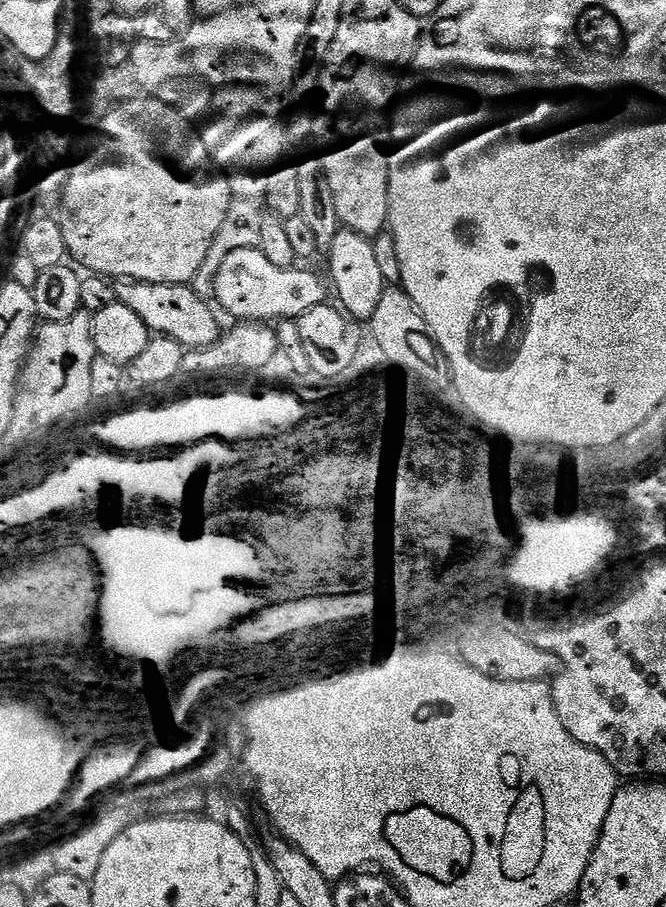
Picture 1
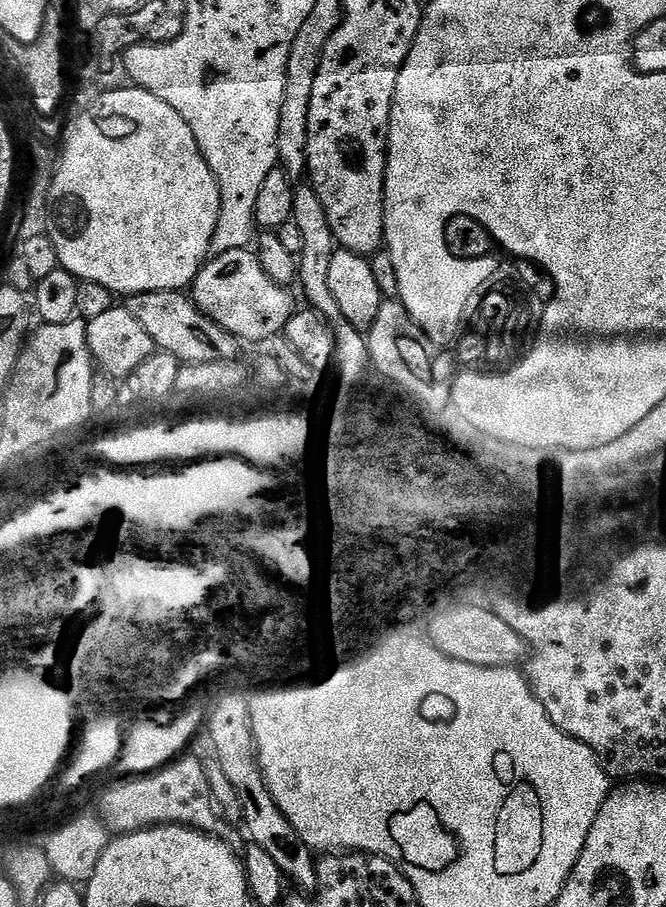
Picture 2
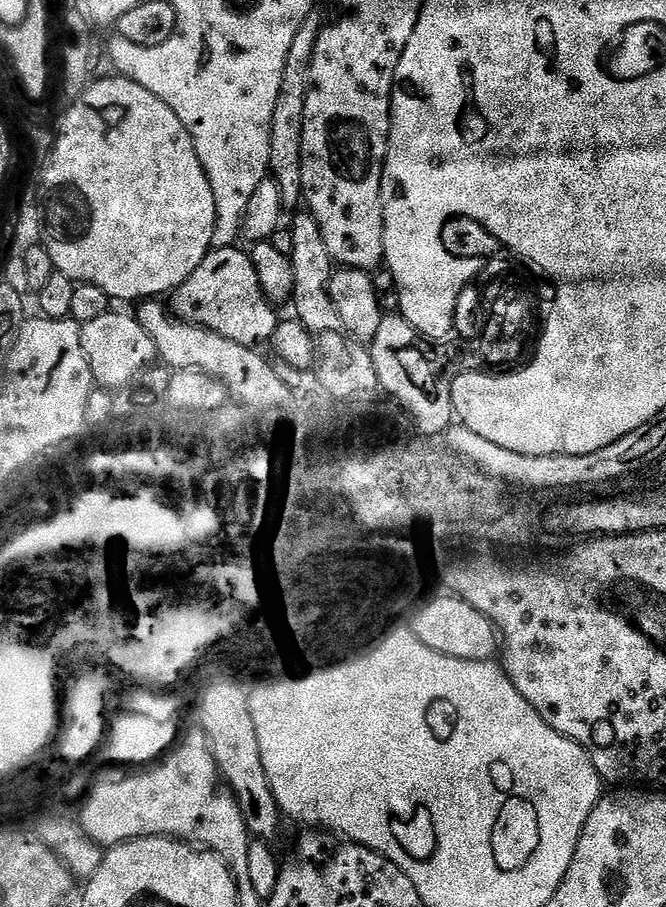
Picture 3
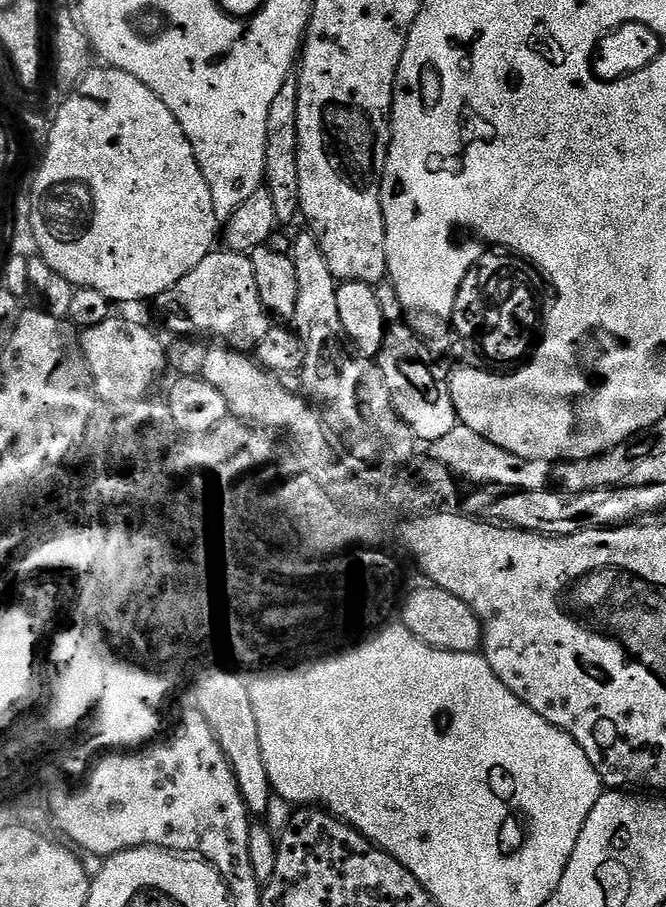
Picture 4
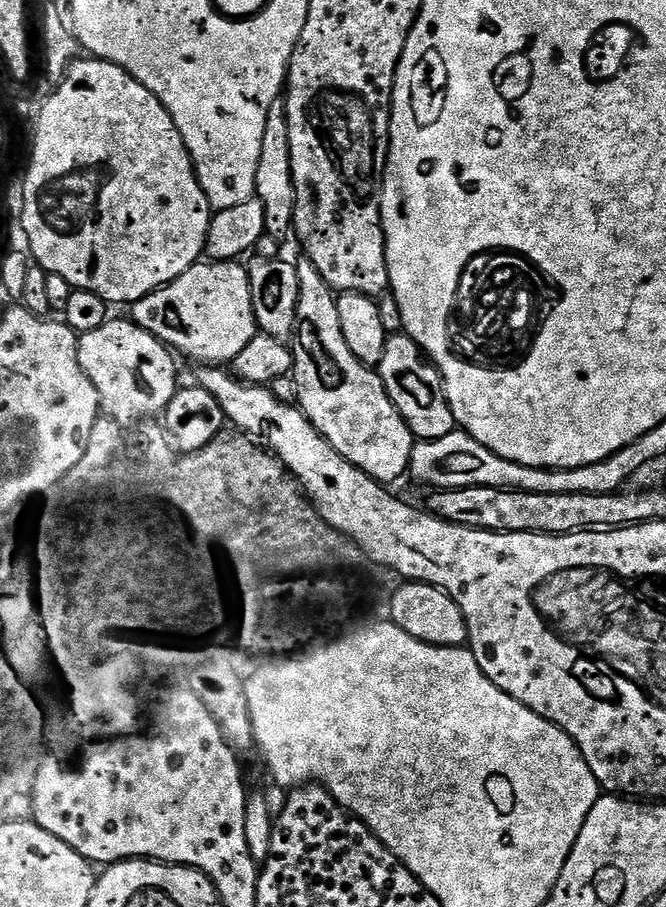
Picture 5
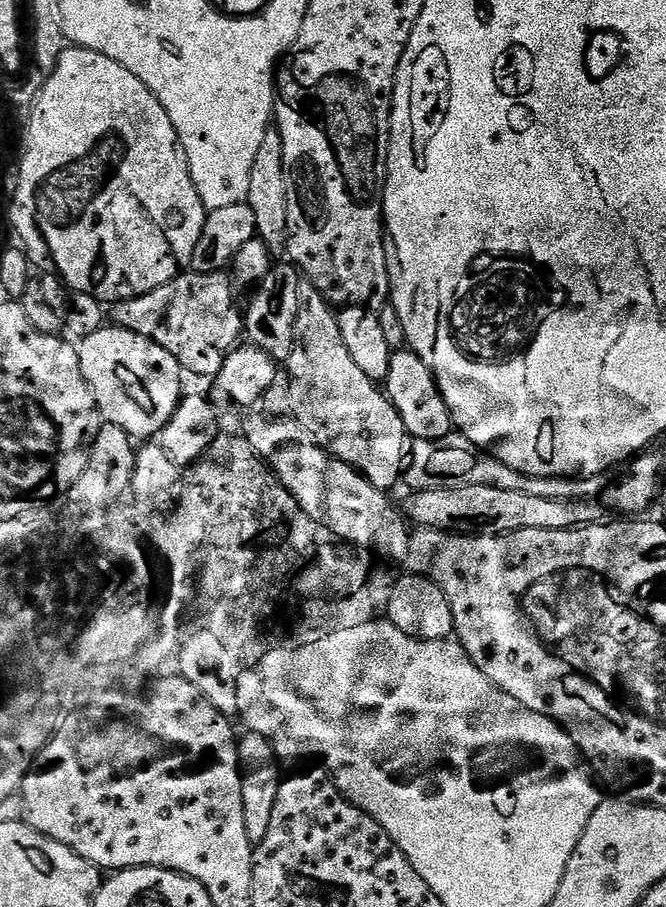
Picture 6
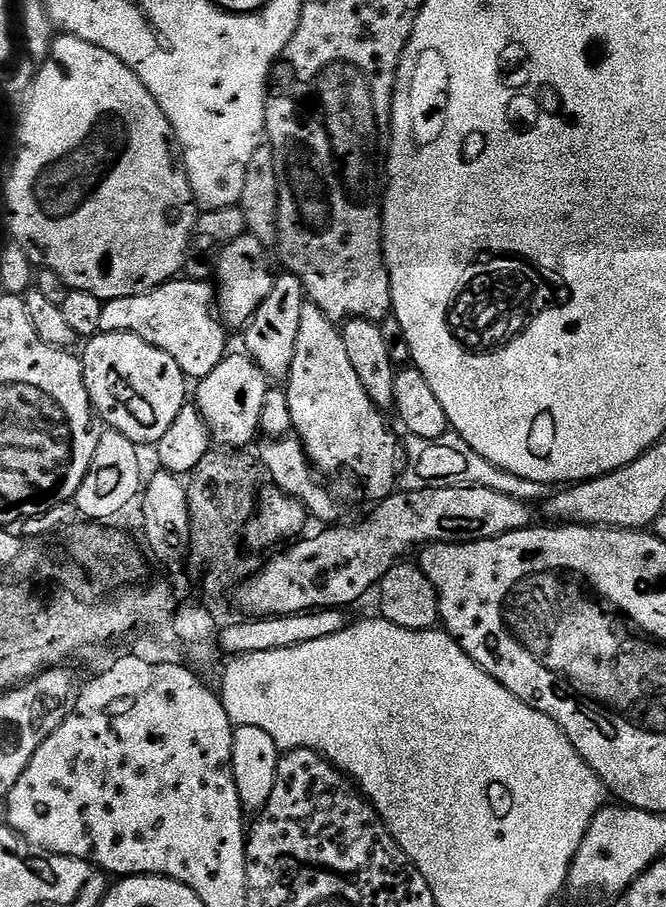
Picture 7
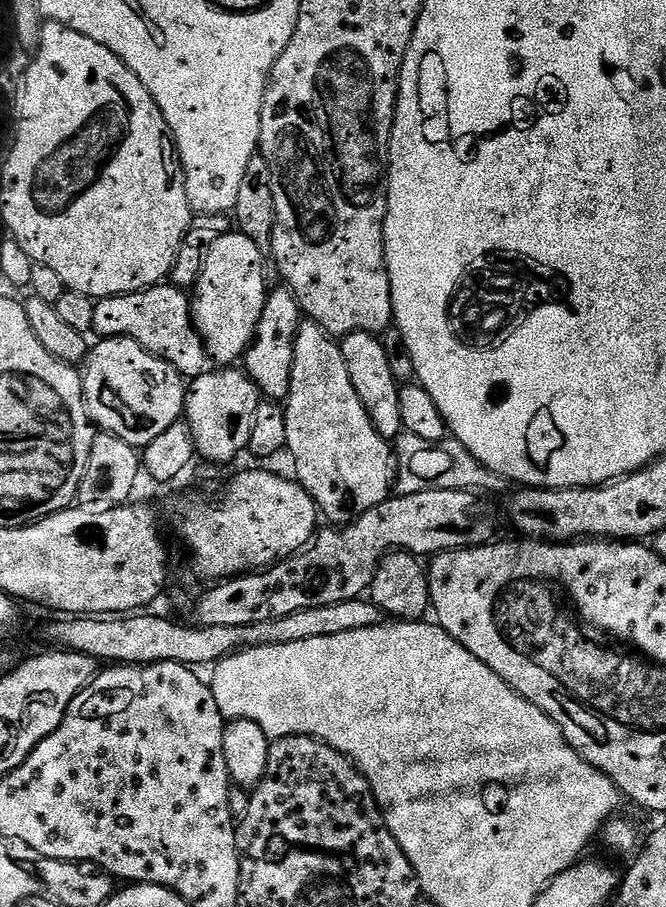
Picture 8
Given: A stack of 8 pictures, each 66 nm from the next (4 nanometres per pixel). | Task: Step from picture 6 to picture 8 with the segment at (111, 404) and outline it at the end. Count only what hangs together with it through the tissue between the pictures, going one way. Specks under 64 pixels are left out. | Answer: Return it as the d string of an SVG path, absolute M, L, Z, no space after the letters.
M110 336L96 343L91 345L88 359L82 364L84 405L88 408L88 416L99 431L114 434L122 438L122 442L130 442L130 446L143 450L158 438L158 434L162 434L162 430L170 430L170 426L183 417L185 377L174 370L170 362L150 354L141 344L125 336Z

